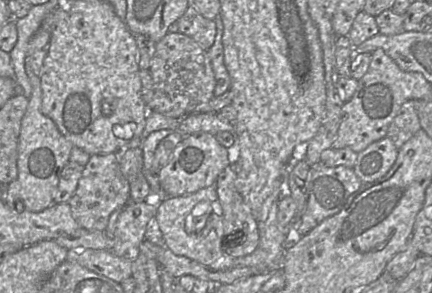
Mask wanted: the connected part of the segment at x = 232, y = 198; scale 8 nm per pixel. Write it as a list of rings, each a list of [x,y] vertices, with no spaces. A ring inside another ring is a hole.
[[[235,165],[228,166],[216,181],[216,190],[224,219],[224,251],[232,257],[252,254],[258,247],[260,236],[258,222],[250,207],[235,188],[237,172]],[[242,232],[244,242],[234,247],[226,247],[225,240],[232,234]]]

